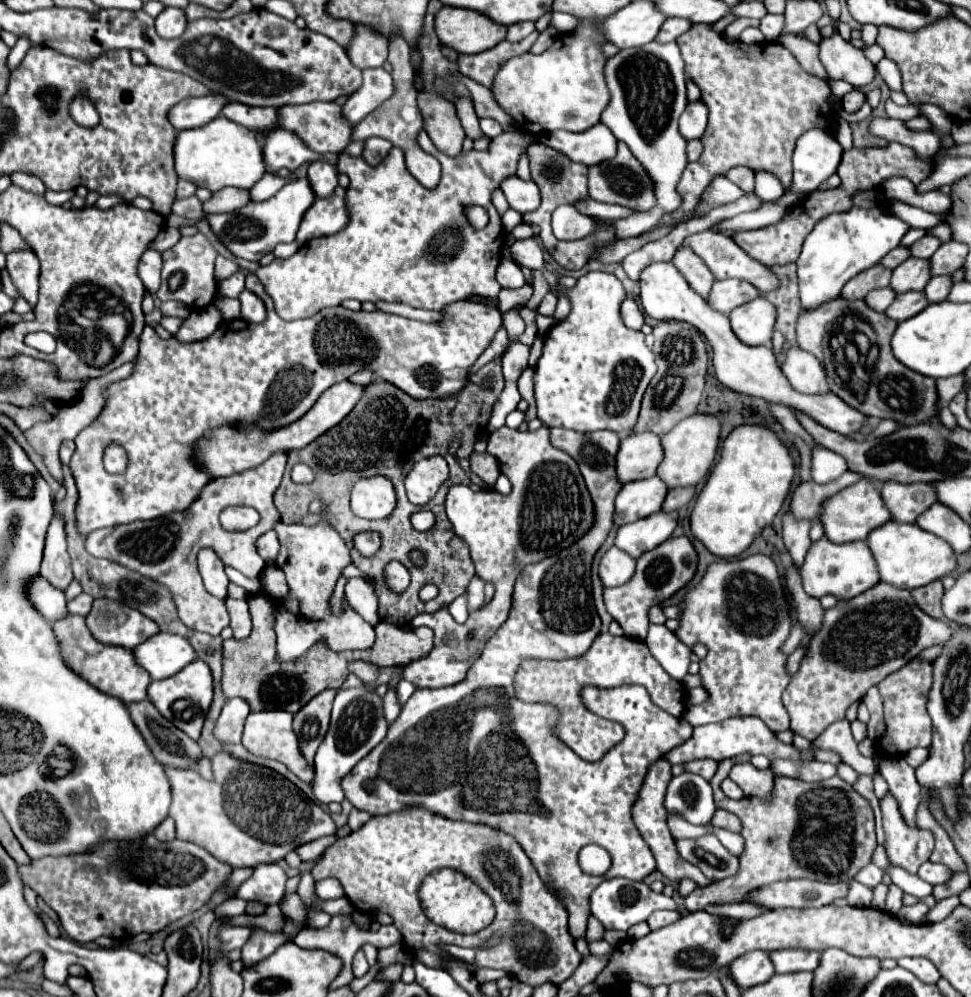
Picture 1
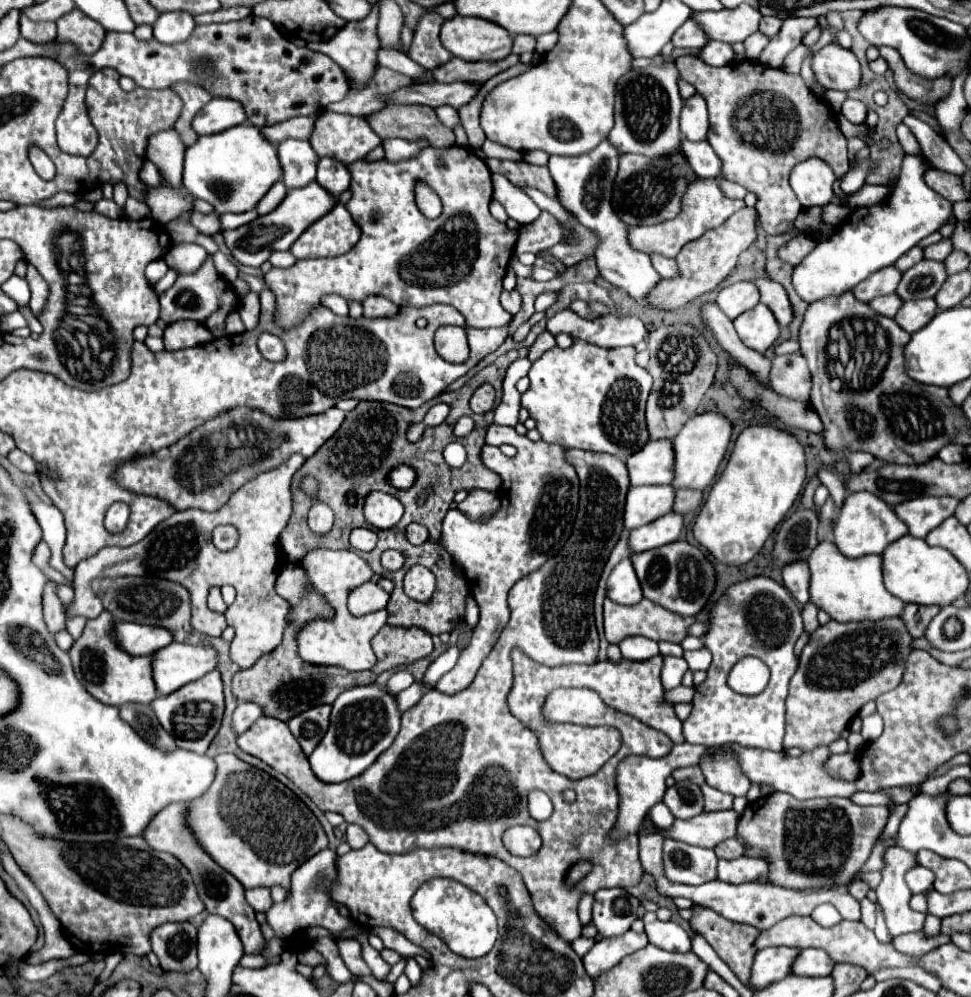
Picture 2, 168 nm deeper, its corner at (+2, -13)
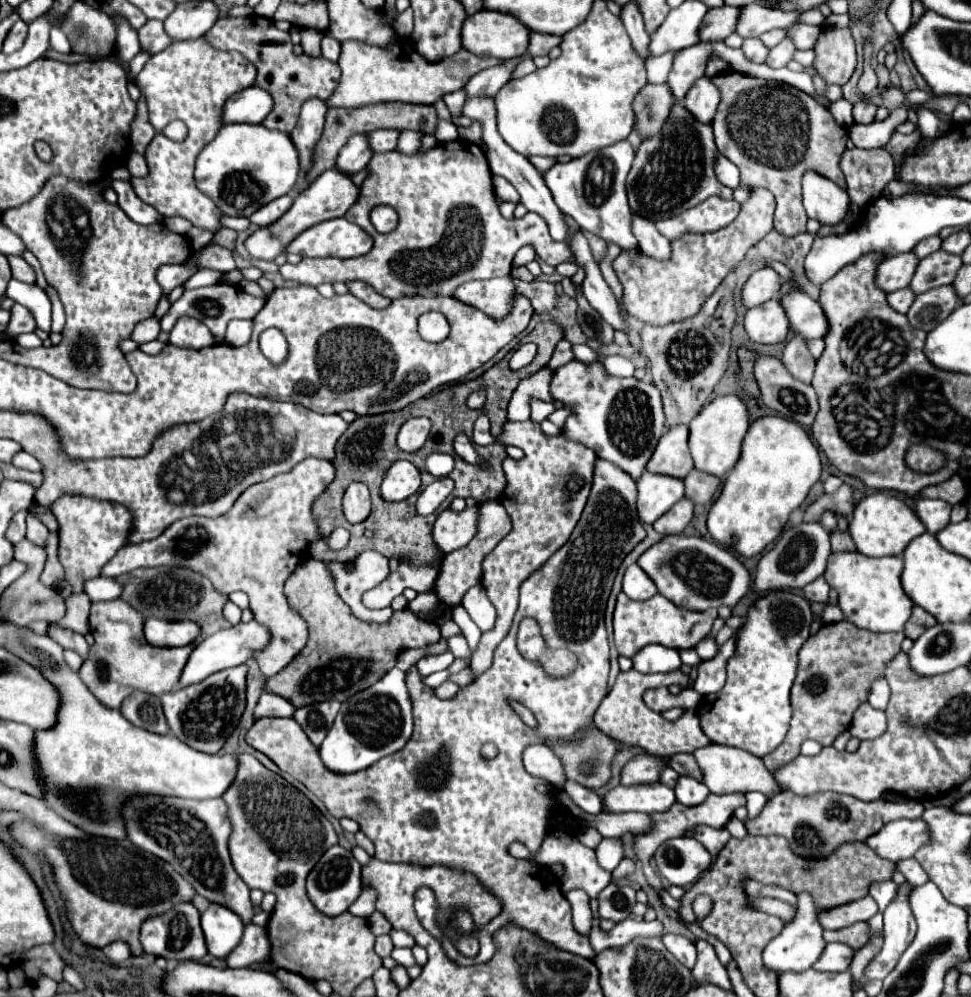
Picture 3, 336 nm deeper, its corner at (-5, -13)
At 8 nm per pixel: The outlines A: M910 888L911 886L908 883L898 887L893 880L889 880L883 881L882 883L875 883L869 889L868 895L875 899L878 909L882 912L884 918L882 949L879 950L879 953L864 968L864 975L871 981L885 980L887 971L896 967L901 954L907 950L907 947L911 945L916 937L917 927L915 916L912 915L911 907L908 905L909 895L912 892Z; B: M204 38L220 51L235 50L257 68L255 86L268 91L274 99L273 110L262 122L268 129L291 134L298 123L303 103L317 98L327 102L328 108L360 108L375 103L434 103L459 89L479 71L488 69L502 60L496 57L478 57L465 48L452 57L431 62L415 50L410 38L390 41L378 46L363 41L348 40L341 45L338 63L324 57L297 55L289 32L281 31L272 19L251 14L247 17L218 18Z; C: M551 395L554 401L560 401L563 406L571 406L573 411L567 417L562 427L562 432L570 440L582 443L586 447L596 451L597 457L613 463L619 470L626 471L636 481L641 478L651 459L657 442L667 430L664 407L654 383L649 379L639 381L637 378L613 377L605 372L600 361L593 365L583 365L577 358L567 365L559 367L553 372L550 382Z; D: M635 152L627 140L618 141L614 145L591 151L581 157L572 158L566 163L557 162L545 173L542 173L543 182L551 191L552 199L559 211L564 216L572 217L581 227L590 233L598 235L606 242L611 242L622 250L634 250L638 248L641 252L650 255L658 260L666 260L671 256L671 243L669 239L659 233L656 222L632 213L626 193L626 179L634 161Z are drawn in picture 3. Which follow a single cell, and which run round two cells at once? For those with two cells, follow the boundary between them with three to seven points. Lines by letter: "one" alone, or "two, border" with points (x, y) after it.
A: two, border (898, 887), (895, 896), (883, 912)
B: two, border (338, 63), (341, 74), (334, 91), (326, 100)
C: one
D: two, border (632, 213), (630, 231), (636, 239), (638, 247)

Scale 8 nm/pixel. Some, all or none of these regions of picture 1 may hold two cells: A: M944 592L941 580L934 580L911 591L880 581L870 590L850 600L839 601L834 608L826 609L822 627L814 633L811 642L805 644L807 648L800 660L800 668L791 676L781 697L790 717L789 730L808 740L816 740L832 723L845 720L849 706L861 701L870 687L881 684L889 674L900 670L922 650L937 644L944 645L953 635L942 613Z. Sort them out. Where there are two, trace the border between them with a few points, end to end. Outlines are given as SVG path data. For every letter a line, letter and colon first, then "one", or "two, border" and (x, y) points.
A: two, border (911, 591), (910, 593), (915, 603), (923, 611), (934, 618), (943, 619)

